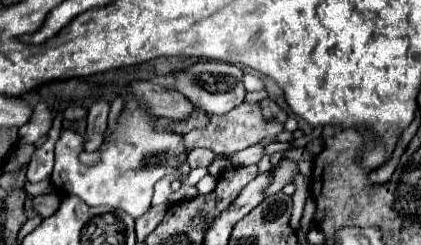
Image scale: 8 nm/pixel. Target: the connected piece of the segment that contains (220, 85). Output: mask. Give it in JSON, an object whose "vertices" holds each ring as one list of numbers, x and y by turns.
{"vertices":[[199,61,193,63,189,69,173,73,175,77,175,91,185,95,195,107,207,111,209,115,223,115,229,109,243,103,245,89,243,89,243,71,231,63,217,63,217,61]]}

